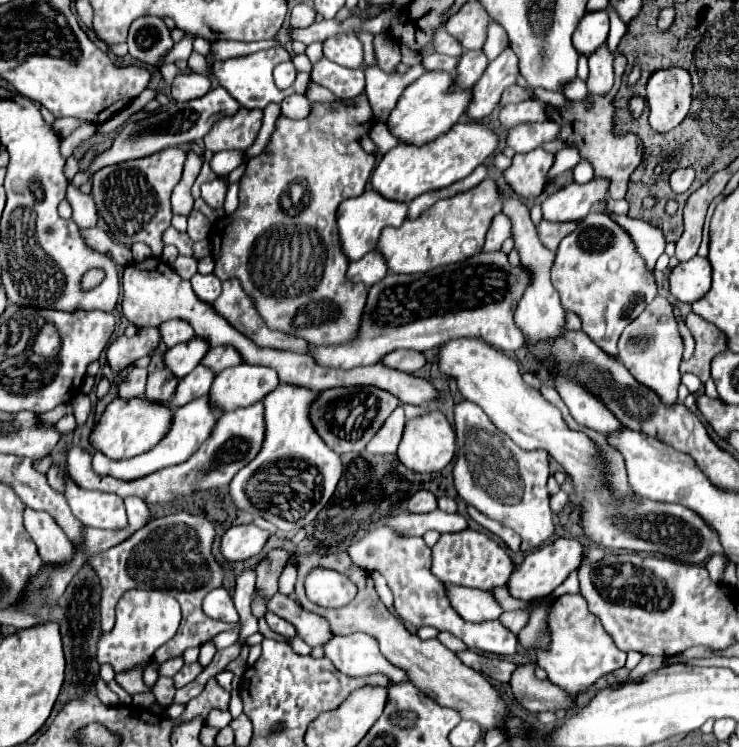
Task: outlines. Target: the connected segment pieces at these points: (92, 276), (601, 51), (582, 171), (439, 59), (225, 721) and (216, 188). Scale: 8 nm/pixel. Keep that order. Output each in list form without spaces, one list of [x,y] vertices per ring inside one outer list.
[[[94,268],[94,270],[88,270],[86,276],[82,276],[81,288],[84,291],[88,291],[104,280],[104,272],[100,268]]]
[[[606,44],[600,46],[594,54],[590,54],[590,58],[588,58],[590,76],[586,80],[590,92],[604,94],[612,88],[612,82],[614,82],[612,62],[614,62],[614,54],[606,48]]]
[[[580,162],[576,168],[574,168],[574,182],[590,182],[594,178],[594,172],[592,172],[592,166],[588,162]]]
[[[428,54],[422,58],[422,66],[426,72],[454,72],[456,58],[450,58],[446,54]]]
[[[214,710],[214,714],[210,714],[210,722],[208,722],[208,726],[218,726],[218,728],[224,728],[224,726],[228,726],[232,722],[232,716],[230,716],[230,712],[226,710]]]
[[[228,174],[216,176],[214,180],[204,182],[204,184],[200,186],[202,198],[206,200],[206,204],[210,204],[210,206],[214,206],[214,208],[220,208],[220,206],[224,204],[226,188],[228,188]]]

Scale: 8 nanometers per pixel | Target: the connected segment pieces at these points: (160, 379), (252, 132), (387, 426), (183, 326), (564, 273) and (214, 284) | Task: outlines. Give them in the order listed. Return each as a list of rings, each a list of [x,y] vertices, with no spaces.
[[[160,368],[148,376],[144,398],[154,400],[154,404],[164,404],[174,396],[176,384],[178,384],[178,378],[170,378],[170,374],[166,374],[166,370]]]
[[[240,108],[234,118],[222,118],[210,134],[206,134],[204,144],[208,150],[234,150],[250,148],[262,126],[262,110]]]
[[[396,408],[390,418],[382,424],[382,428],[376,432],[376,436],[368,442],[366,452],[370,454],[396,454],[398,442],[402,438],[402,424],[406,422],[404,410]]]
[[[178,320],[164,322],[160,326],[160,330],[162,330],[162,340],[164,340],[164,344],[168,348],[176,346],[180,342],[188,342],[188,340],[194,338],[194,330],[192,330],[192,326],[188,322],[178,322]]]
[[[590,212],[578,222],[578,228],[560,242],[552,266],[552,282],[560,292],[562,306],[578,314],[582,330],[614,358],[618,356],[616,342],[622,330],[658,294],[654,272],[646,270],[630,236],[612,218],[600,212]]]
[[[194,274],[190,278],[190,284],[192,284],[194,294],[206,304],[212,304],[218,298],[220,290],[222,290],[222,282],[218,278],[214,278],[214,274],[208,274],[208,276]]]

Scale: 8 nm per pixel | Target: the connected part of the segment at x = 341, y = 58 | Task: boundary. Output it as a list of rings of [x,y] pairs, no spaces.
[[[336,34],[324,42],[324,56],[344,68],[360,68],[364,50],[356,34]]]

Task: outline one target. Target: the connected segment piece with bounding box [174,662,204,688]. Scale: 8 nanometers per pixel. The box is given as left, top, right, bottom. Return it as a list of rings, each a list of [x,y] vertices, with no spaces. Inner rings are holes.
[[[200,662],[184,664],[182,670],[174,676],[174,684],[176,684],[176,688],[182,688],[182,686],[186,686],[188,682],[192,682],[192,680],[202,672],[202,670],[204,670],[204,666],[202,666]]]

